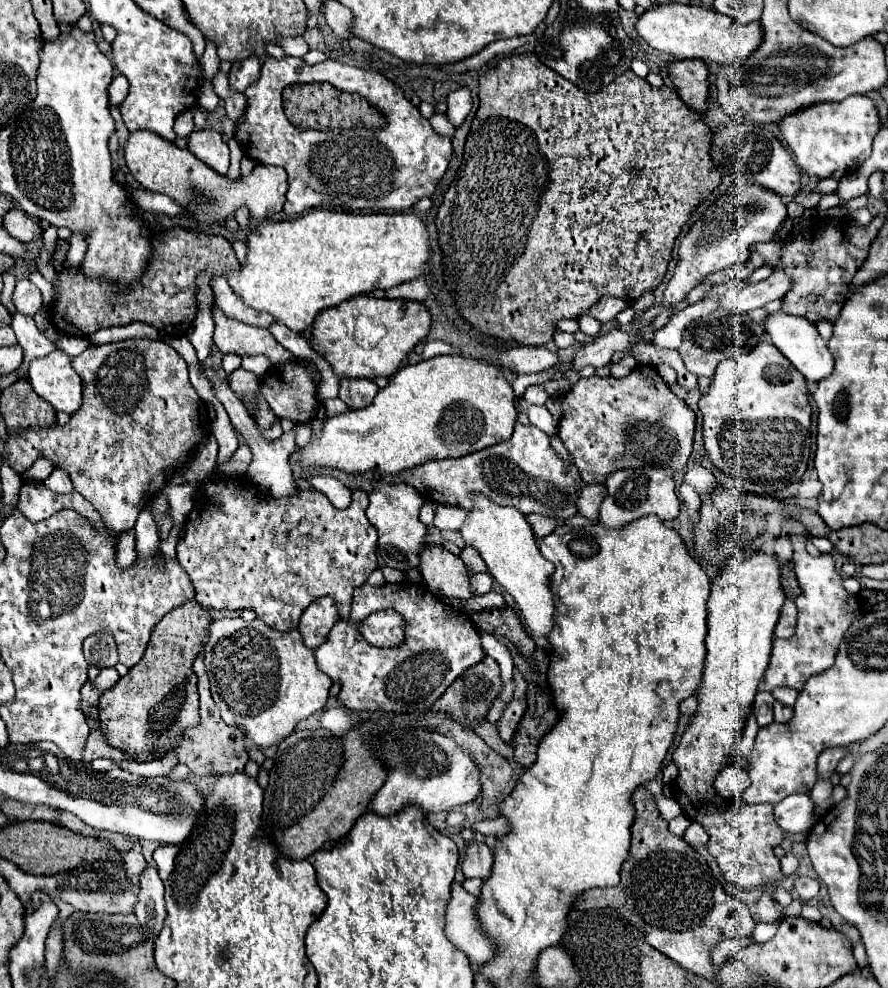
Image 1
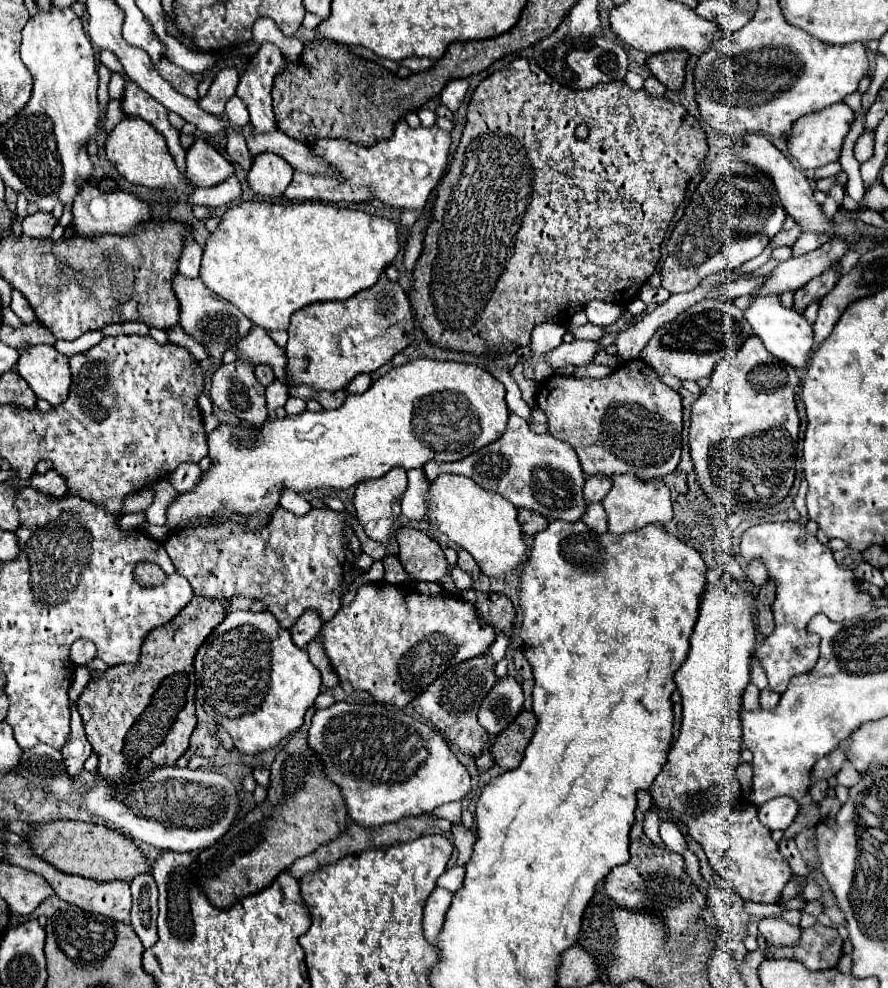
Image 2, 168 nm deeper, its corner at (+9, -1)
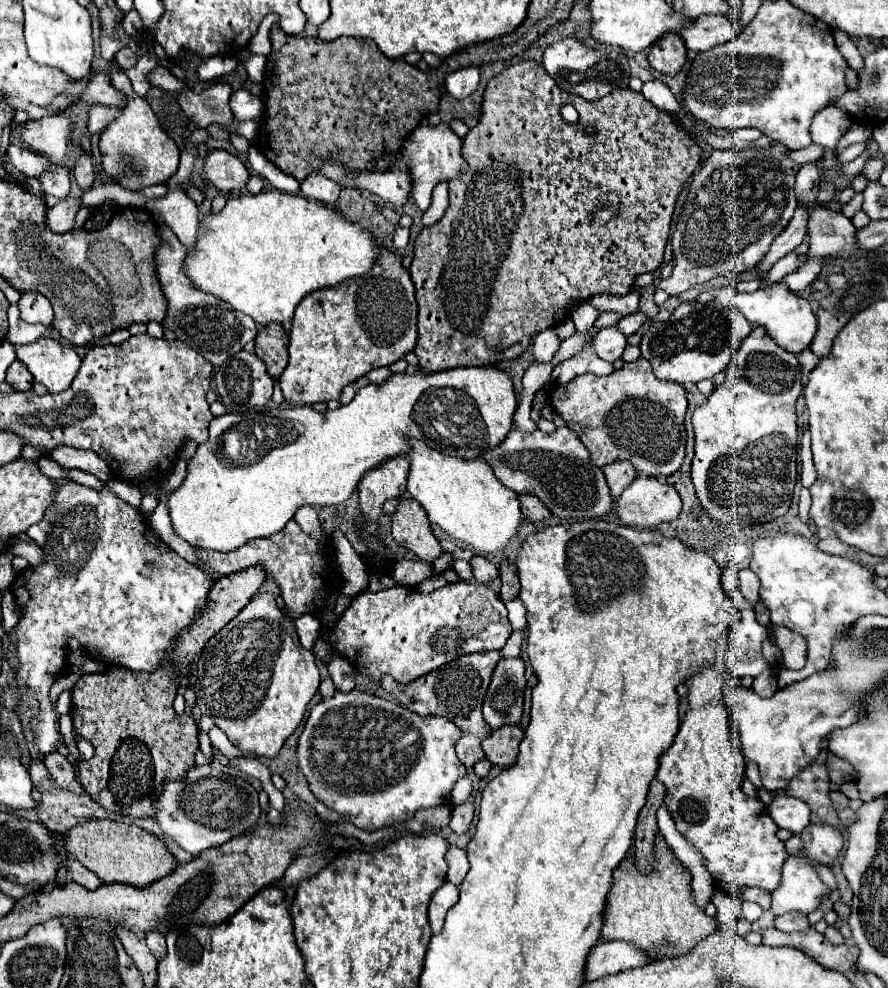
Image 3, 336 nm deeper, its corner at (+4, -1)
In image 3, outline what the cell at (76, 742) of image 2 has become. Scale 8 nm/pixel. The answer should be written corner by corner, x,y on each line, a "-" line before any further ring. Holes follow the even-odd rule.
53,752
45,756
45,767
49,767
49,775
51,779
63,787
69,789
77,795
83,795
83,787
77,779
77,769
75,769
75,761
69,761
64,755
58,755
58,752

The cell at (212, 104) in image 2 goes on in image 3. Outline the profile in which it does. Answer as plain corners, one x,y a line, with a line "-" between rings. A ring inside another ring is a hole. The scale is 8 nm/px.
215,83
203,93
183,91
177,101
187,121
197,123
199,127
207,127
211,123
231,123
233,113
229,109
229,97
233,89
229,83

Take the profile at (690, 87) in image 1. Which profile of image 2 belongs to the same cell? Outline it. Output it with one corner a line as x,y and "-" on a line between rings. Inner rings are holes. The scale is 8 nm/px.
664,51
646,59
646,65
654,73
654,77
672,91
678,91
684,83
684,67
688,53
686,51

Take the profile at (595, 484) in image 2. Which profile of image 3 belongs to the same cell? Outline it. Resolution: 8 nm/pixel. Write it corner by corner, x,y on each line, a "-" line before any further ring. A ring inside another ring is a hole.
617,461
617,463
611,463
611,465
605,465
603,467
603,473
605,473
605,479
607,479
607,485
609,485
609,491
611,495
617,499
623,489
637,477
633,465
629,461

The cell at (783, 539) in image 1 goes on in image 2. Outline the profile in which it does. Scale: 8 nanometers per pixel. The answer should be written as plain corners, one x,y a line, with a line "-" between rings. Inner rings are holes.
750,563
750,565
746,567
746,577
748,577
748,581
754,585
754,589
760,589
760,587
768,581
768,575
766,575
762,563

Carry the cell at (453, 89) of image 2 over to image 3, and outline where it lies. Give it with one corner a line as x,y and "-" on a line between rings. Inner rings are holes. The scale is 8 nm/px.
465,67
459,71
453,71
445,79
445,89
455,99
469,97
479,85
479,69
477,67

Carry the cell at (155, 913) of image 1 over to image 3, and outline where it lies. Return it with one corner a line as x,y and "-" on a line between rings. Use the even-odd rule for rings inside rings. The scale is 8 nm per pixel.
149,929
145,941
147,941
147,947
153,951
153,955
155,955
157,959
161,959
161,957
165,955
165,937
163,937
159,931

